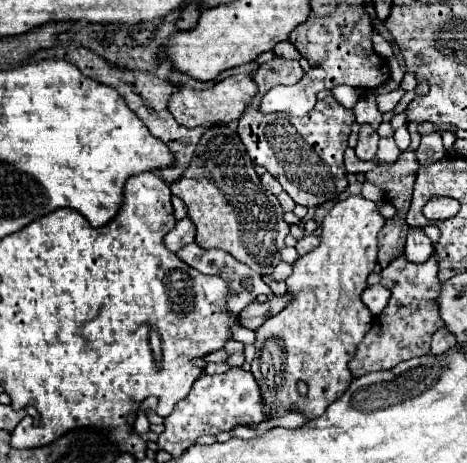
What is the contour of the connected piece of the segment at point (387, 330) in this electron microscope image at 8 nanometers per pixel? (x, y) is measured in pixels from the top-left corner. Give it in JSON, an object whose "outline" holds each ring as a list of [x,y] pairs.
{"outline":[[[431,256],[425,264],[413,264],[405,258],[397,258],[387,268],[383,268],[380,283],[391,291],[391,297],[387,308],[375,318],[371,330],[361,340],[357,354],[349,364],[355,378],[377,370],[389,370],[399,362],[429,354],[431,334],[445,326],[441,322],[437,304],[440,294],[438,270],[435,256]]]}

